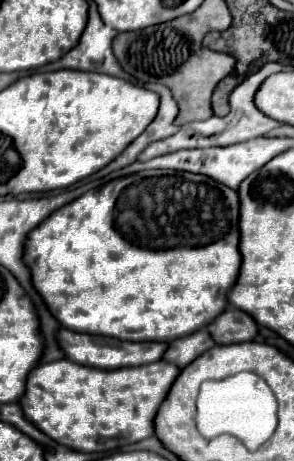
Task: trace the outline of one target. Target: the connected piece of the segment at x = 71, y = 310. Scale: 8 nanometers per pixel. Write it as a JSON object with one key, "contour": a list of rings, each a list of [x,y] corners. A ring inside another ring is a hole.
{"contour":[[[144,170],[124,178],[116,178],[102,188],[94,188],[84,196],[72,200],[64,208],[52,212],[46,222],[40,222],[32,232],[28,232],[24,242],[24,264],[30,272],[32,286],[48,306],[50,314],[60,322],[60,326],[72,332],[86,332],[86,334],[100,334],[128,342],[172,342],[182,338],[184,334],[192,334],[198,328],[208,326],[224,308],[226,308],[226,294],[230,286],[234,286],[240,270],[240,252],[238,252],[238,194],[236,190],[200,174],[190,172],[176,172],[176,170]]]}

